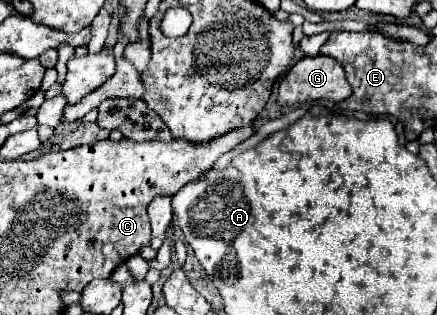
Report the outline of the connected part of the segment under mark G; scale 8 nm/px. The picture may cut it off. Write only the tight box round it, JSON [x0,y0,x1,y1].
[278,55,352,105]

